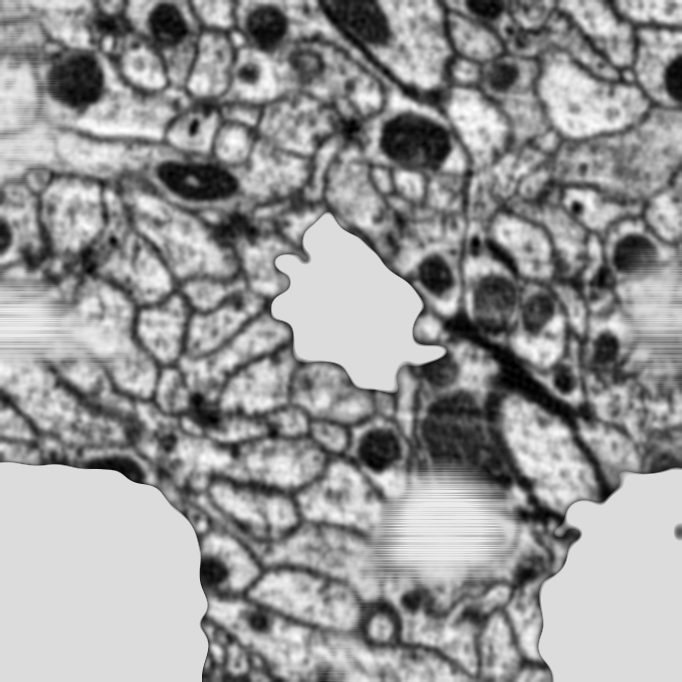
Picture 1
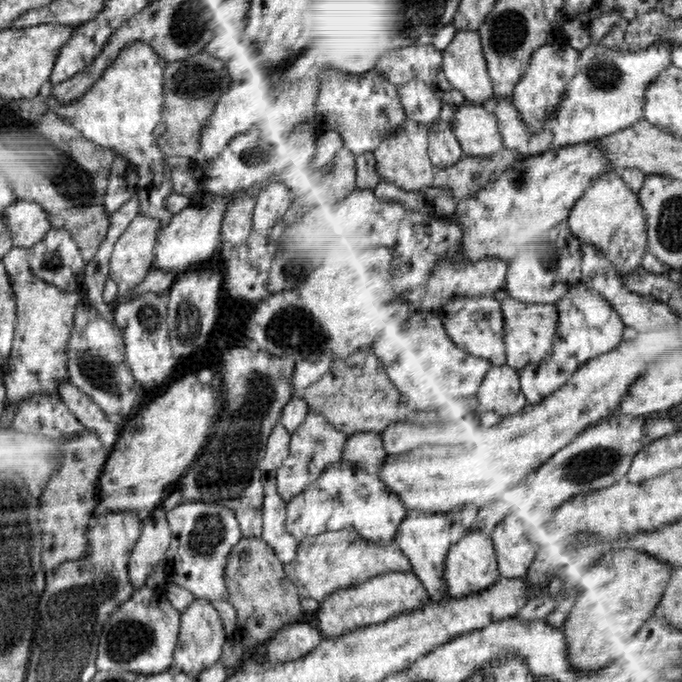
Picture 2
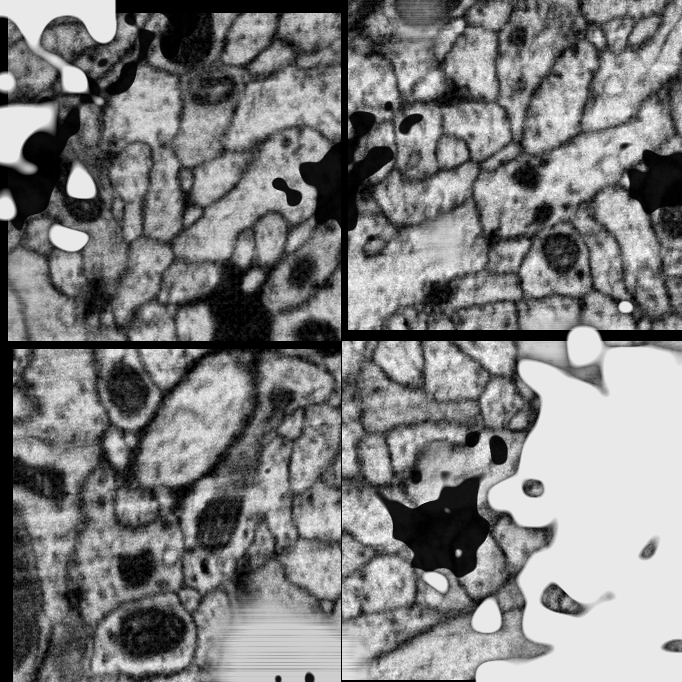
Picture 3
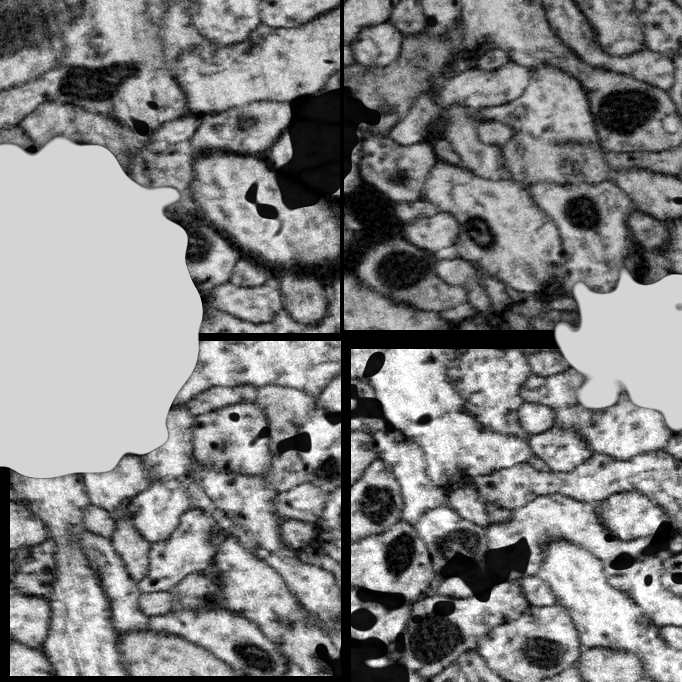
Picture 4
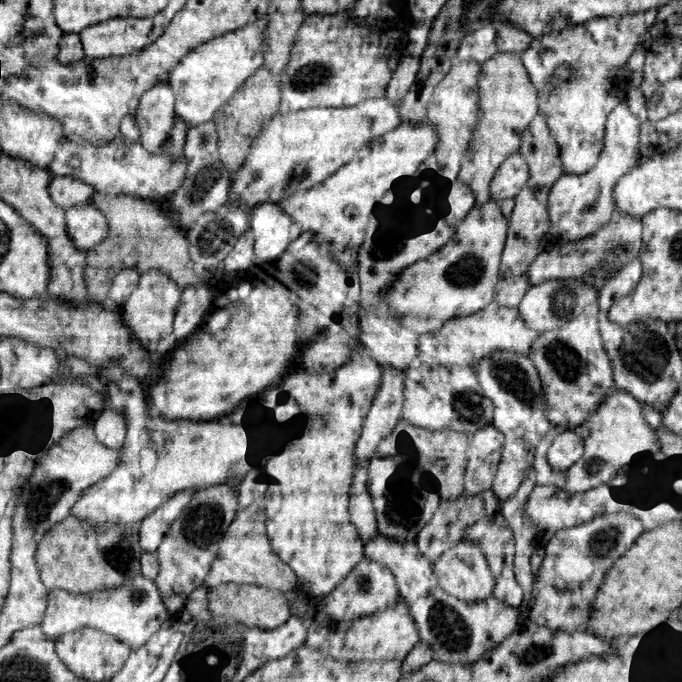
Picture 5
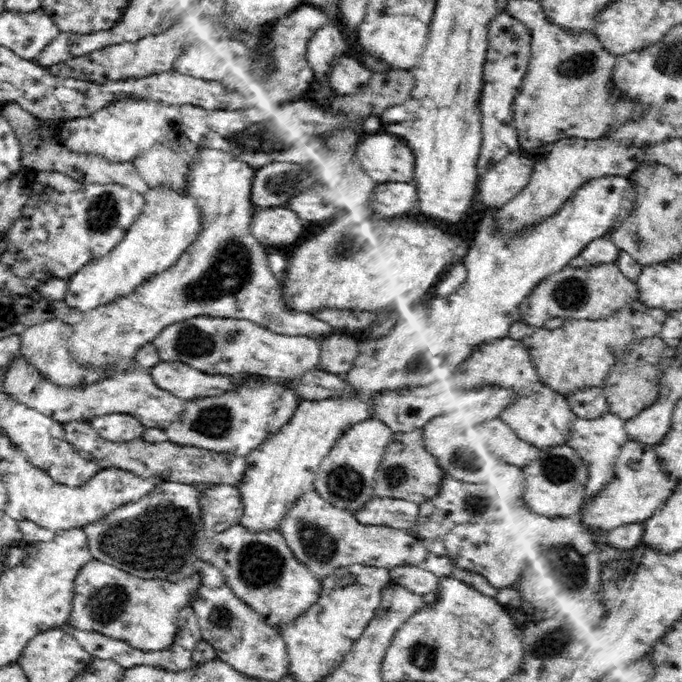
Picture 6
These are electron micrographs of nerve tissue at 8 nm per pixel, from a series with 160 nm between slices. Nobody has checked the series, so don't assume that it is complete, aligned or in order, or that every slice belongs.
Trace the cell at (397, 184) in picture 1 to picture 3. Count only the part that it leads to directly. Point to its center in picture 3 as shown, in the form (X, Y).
(271, 233)

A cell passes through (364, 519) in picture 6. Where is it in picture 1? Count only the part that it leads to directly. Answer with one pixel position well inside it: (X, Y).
(172, 397)

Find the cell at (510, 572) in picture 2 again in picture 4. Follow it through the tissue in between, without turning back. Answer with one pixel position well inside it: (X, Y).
(191, 546)

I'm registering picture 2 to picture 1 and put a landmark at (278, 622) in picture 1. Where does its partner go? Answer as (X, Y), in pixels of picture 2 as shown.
(407, 628)

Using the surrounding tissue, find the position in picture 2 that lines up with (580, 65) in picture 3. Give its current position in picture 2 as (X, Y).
(570, 71)

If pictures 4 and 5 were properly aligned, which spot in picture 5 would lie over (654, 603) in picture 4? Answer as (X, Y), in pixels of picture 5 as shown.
(676, 129)

